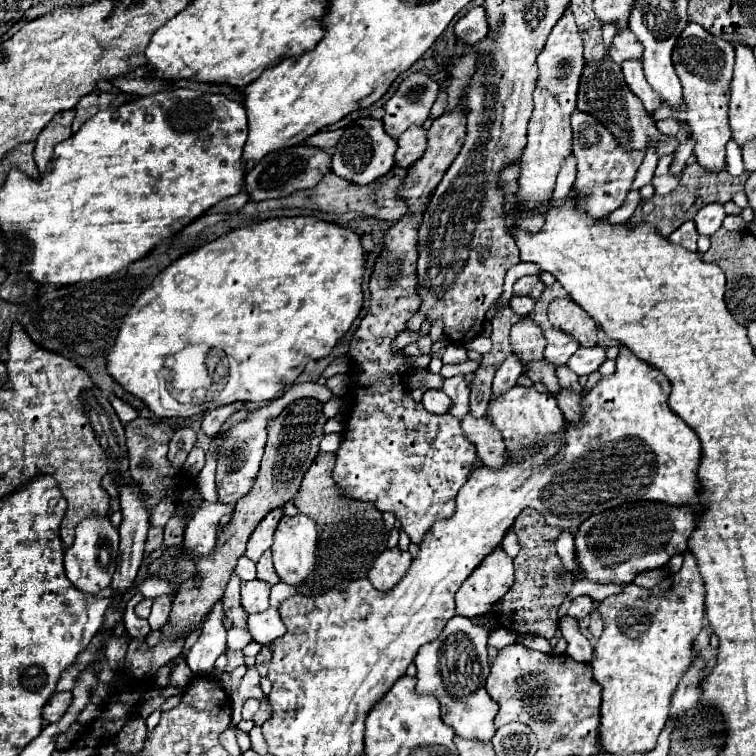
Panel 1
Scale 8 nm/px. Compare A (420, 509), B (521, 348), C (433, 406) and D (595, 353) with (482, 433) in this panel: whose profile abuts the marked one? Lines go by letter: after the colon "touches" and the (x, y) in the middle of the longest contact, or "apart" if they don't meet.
A: touches (470, 441)
B: apart
C: apart
D: apart

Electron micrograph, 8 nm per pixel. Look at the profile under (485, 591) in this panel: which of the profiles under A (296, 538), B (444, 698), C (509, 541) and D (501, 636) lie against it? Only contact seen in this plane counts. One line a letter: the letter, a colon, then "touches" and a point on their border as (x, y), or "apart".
A: apart
B: touches (463, 615)
C: touches (505, 551)
D: apart

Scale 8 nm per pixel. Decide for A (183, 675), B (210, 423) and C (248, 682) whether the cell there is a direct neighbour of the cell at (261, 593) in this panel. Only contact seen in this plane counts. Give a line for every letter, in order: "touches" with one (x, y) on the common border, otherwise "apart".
A: apart
B: apart
C: apart

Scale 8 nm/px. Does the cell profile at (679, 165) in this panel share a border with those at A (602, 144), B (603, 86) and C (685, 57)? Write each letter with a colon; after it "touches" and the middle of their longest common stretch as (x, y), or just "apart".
A: apart
B: touches (675, 145)
C: touches (690, 133)

